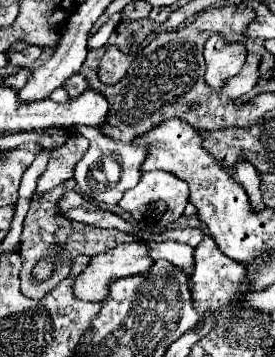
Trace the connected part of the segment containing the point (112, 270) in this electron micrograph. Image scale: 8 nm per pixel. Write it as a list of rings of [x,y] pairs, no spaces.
[[[126,242],[92,258],[90,266],[76,278],[74,294],[82,300],[106,298],[106,284],[128,274],[146,274],[154,260],[150,258],[148,242]]]

